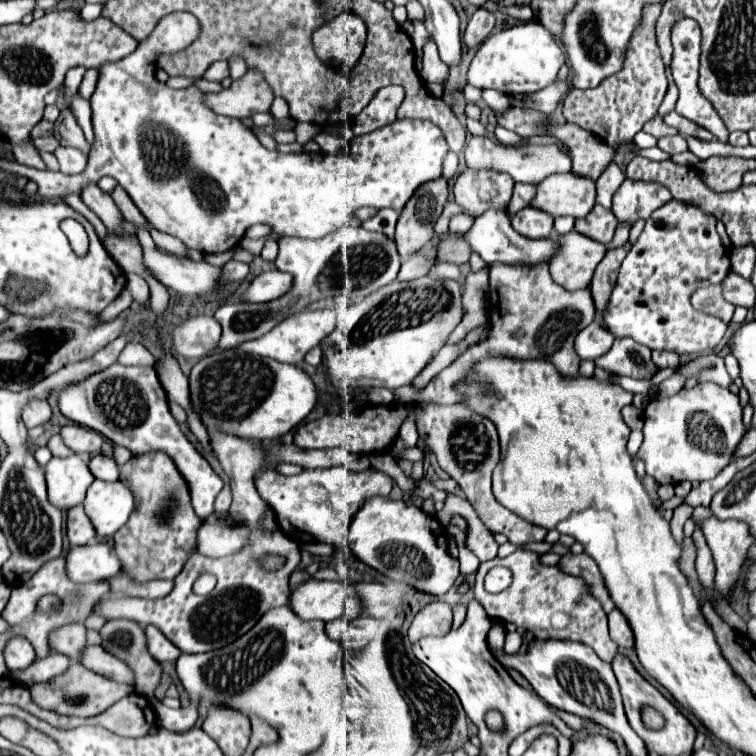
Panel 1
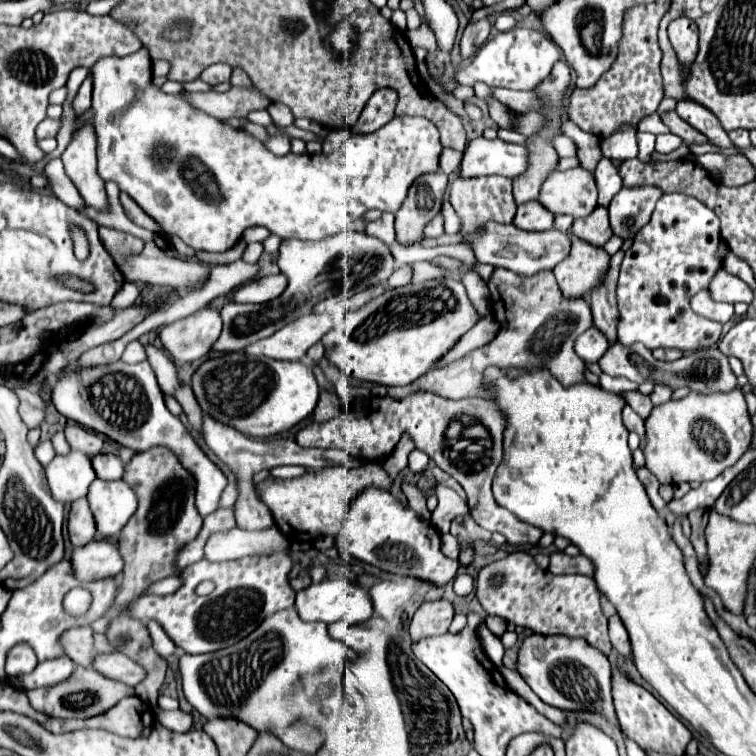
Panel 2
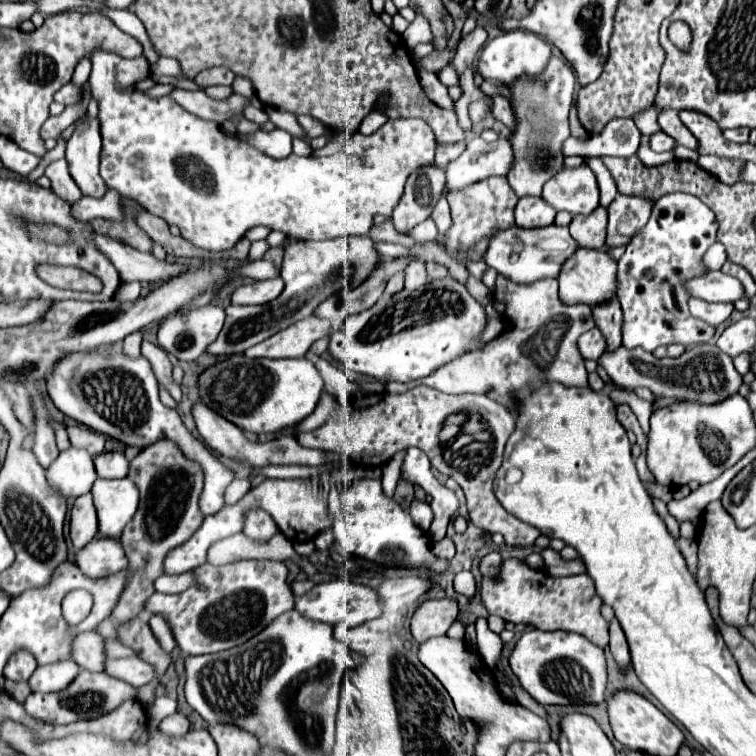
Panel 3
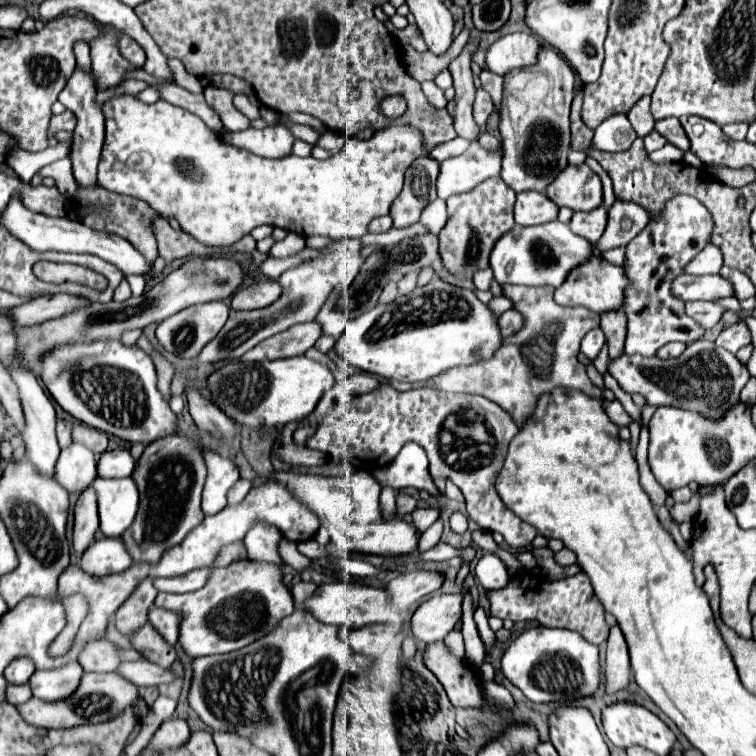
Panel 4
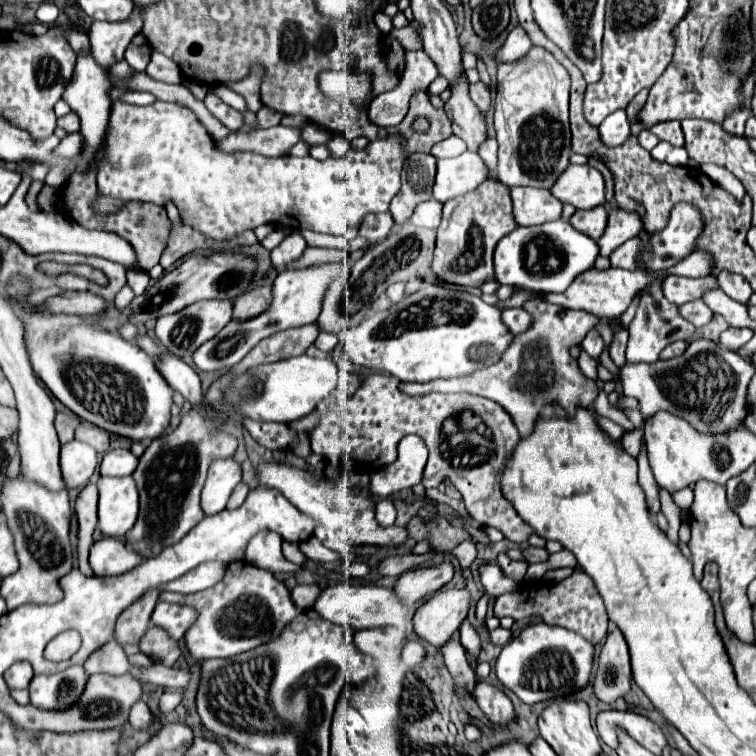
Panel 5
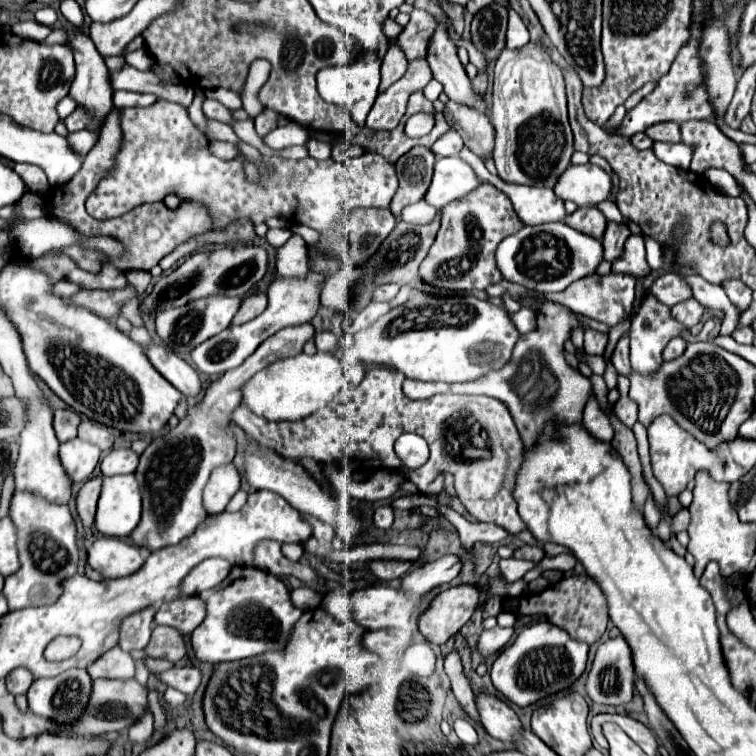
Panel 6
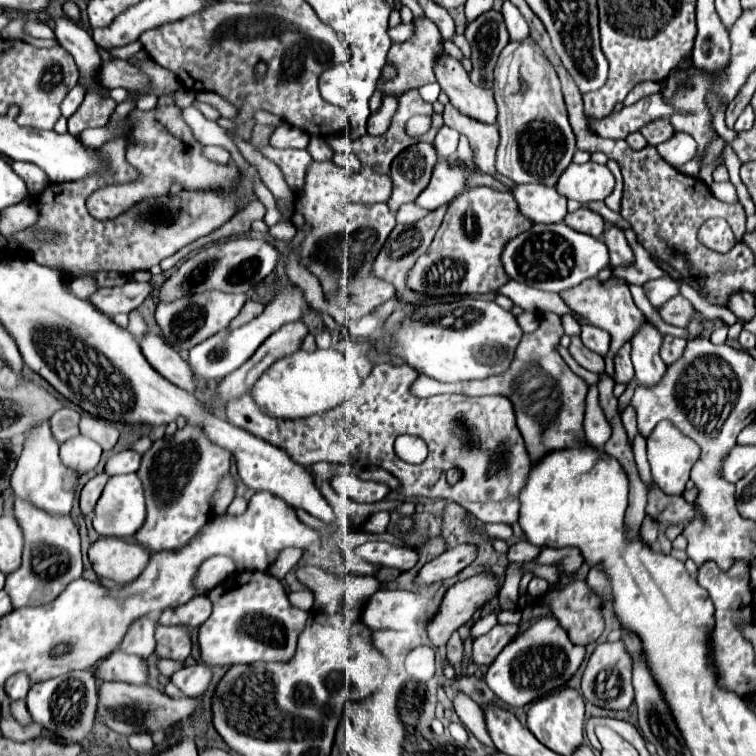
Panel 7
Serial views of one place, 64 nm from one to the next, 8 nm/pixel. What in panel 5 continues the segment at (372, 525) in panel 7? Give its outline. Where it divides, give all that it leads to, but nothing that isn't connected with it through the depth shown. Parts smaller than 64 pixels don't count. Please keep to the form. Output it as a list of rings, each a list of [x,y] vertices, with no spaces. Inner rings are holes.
[[[380,500],[376,504],[376,520],[380,526],[392,526],[394,520],[396,520],[396,510],[394,510],[394,504],[392,500]]]

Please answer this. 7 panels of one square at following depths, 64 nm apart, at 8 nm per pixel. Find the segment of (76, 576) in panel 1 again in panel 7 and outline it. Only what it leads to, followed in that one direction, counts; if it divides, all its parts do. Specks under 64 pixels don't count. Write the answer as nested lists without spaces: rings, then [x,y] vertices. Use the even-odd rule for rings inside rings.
[[[98,538],[88,550],[88,558],[100,578],[126,586],[148,566],[150,552],[142,544],[130,544],[122,538]]]

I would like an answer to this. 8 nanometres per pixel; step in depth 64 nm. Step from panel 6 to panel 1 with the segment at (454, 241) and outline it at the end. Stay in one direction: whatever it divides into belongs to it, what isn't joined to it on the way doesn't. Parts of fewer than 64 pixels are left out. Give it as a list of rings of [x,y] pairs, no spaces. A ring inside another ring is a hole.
[[[464,170],[454,184],[454,202],[466,216],[480,216],[488,208],[508,210],[514,180],[508,174],[492,170]]]

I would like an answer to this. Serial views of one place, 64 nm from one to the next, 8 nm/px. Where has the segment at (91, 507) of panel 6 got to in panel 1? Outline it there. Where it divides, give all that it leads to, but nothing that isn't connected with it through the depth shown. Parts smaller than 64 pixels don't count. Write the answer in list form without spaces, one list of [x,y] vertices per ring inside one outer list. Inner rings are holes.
[[[78,504],[76,508],[70,508],[70,510],[68,510],[66,530],[68,530],[66,534],[68,534],[68,540],[70,540],[72,546],[90,544],[90,542],[94,542],[94,538],[96,538],[94,526],[90,524],[90,518],[86,516],[82,504]]]

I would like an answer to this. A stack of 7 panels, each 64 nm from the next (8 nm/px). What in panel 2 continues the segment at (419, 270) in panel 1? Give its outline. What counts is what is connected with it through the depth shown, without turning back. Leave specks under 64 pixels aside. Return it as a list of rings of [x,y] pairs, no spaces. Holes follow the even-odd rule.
[[[404,264],[402,268],[398,268],[392,276],[390,276],[390,280],[388,280],[388,288],[398,288],[398,286],[406,286],[408,282],[410,282],[410,276],[412,276],[412,270],[410,270],[410,266],[408,264]]]

